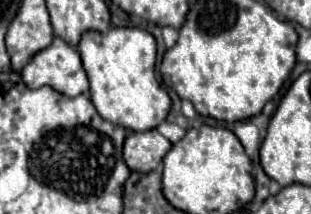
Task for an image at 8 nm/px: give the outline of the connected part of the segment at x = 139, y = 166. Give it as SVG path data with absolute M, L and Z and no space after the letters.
M156 128L146 132L128 132L124 142L124 160L130 170L156 170L170 146L170 140L166 140Z

